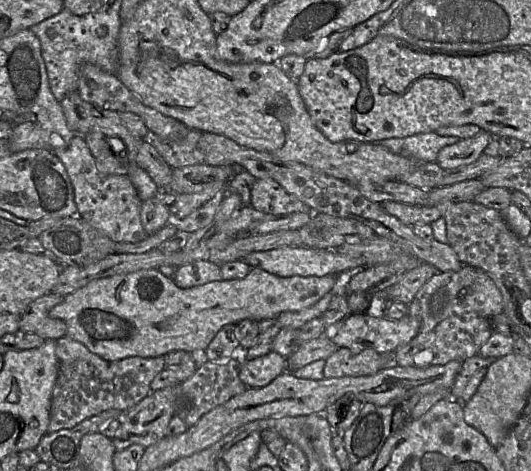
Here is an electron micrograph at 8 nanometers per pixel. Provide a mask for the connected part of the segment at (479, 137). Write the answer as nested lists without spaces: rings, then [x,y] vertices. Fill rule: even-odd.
[[[482,130],[475,136],[459,140],[442,148],[437,155],[437,164],[444,170],[455,169],[475,162],[484,152],[493,135]]]

